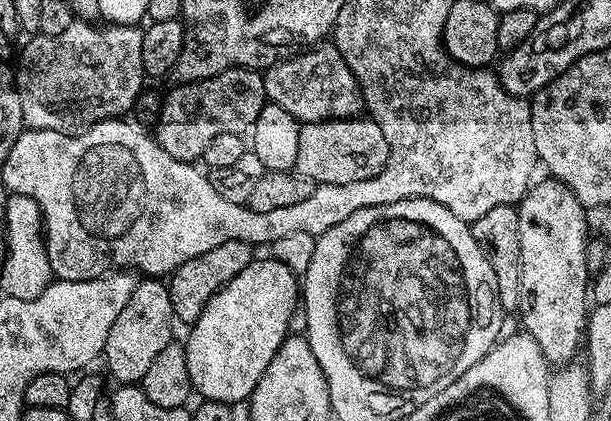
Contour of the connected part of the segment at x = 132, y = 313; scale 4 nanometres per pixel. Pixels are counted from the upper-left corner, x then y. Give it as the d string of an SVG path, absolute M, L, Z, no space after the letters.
M147 277L136 282L133 297L121 309L117 321L113 321L113 329L109 329L109 337L103 346L102 358L107 359L106 374L116 380L119 385L142 384L153 357L165 349L165 345L173 342L171 335L171 298L167 292L168 284L155 277Z

